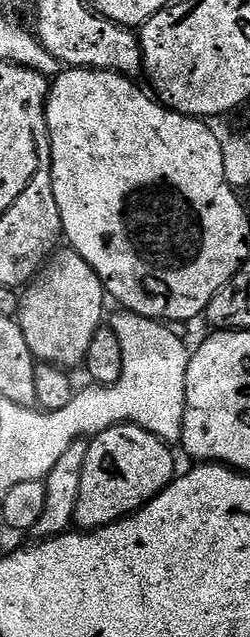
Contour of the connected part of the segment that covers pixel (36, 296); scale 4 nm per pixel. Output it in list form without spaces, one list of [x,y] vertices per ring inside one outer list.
[[[69,247],[55,252],[38,270],[37,277],[25,286],[18,307],[16,320],[24,331],[24,339],[34,358],[39,362],[59,367],[81,366],[86,360],[88,343],[92,343],[92,335],[96,335],[96,331],[103,328],[102,304],[105,301],[108,301],[108,294],[102,287],[102,280],[98,278],[96,271],[92,271],[92,267],[88,267],[88,263],[79,253],[75,253]]]

